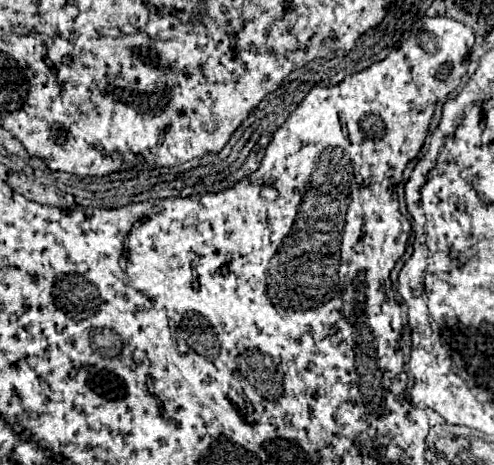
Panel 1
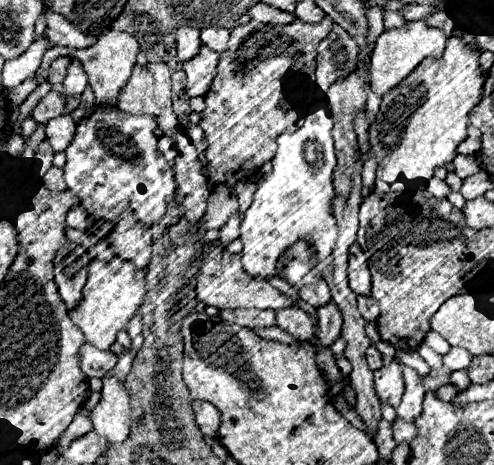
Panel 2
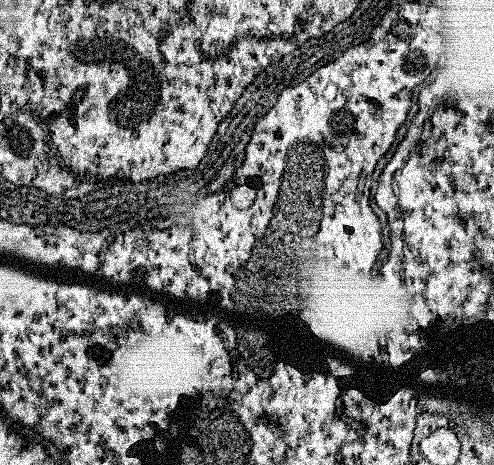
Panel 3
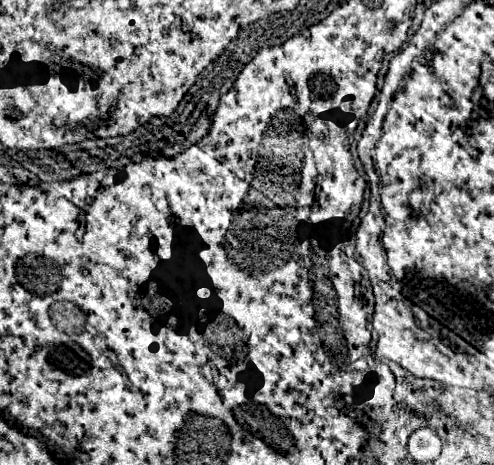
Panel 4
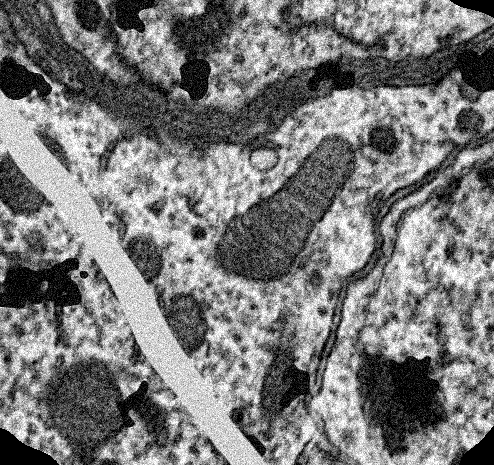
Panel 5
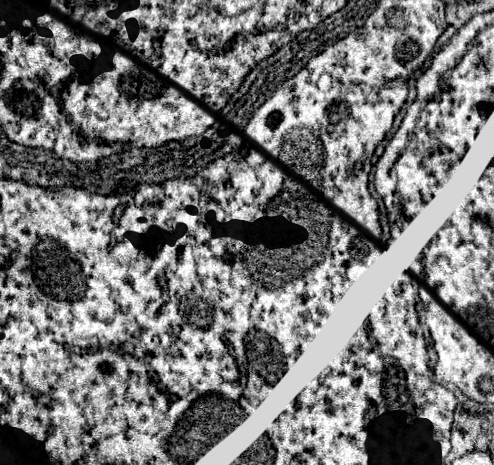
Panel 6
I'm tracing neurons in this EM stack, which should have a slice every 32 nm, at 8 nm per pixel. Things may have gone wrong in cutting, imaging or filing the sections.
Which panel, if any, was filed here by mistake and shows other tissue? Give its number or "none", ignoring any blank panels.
2

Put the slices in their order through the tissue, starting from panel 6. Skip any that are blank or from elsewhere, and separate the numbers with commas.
6, 3, 5, 1, 4

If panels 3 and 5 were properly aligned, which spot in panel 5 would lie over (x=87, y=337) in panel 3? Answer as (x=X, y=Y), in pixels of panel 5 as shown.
(x=16, y=262)

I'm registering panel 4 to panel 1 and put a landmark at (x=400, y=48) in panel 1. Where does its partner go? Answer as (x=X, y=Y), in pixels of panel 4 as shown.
(x=344, y=7)

